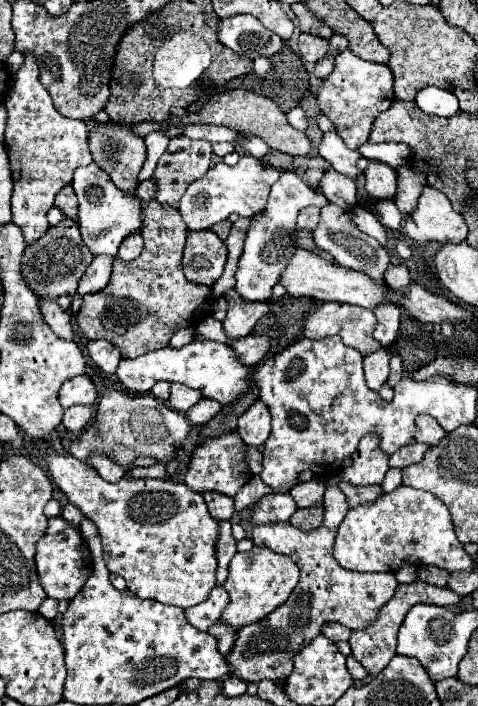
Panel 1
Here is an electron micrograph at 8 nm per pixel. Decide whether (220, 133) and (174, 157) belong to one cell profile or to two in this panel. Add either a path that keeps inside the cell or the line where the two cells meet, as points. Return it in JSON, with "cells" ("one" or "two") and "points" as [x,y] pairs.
{"cells":"two","points":[[183,135],[185,135],[188,139],[191,140],[206,140],[207,142],[210,142],[212,145]]}

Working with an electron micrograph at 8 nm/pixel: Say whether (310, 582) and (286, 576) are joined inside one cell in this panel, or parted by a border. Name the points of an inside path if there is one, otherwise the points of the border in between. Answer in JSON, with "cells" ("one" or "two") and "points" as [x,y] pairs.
{"cells":"two","points":[[271,613],[287,601],[291,592],[299,583],[300,570],[297,564],[288,556],[285,556],[285,554],[273,552],[265,547],[259,548]]}

